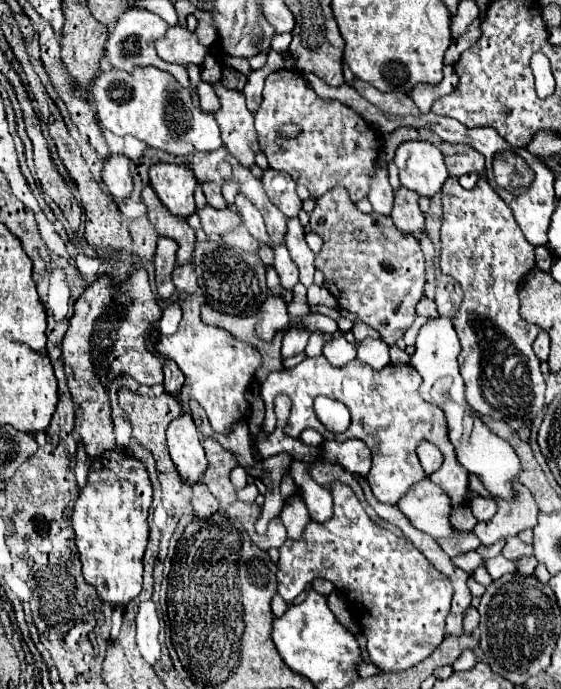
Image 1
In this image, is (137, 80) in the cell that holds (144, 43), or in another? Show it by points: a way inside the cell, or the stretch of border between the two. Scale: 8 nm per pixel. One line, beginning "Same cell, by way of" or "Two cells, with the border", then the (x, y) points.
Two cells, with the border (112, 66), (129, 72), (135, 70), (137, 66), (154, 66), (157, 69), (171, 73), (184, 89), (193, 91)

